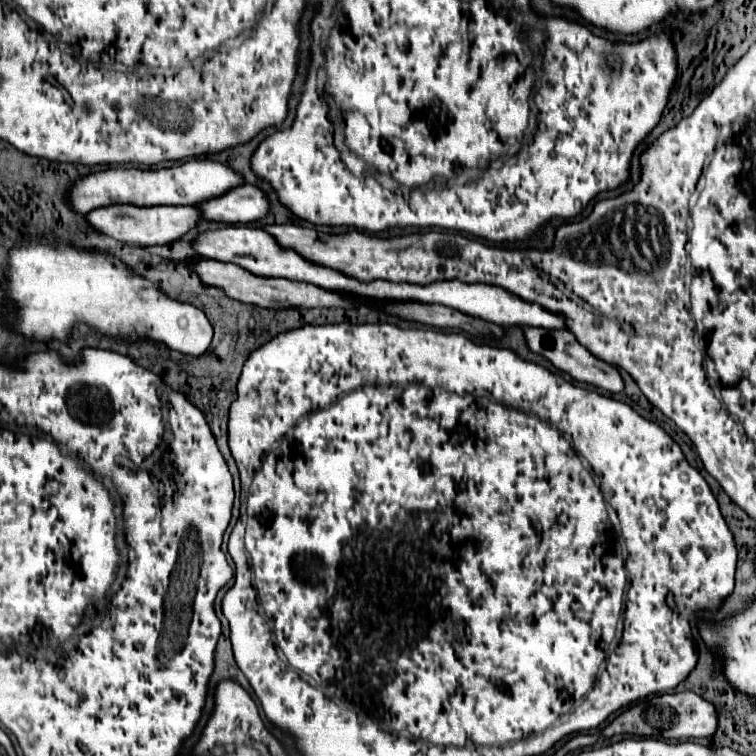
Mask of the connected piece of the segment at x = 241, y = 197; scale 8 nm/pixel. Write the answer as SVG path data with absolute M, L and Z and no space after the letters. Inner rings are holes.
M239 186L199 206L207 220L227 224L249 224L269 214L269 198L257 186Z

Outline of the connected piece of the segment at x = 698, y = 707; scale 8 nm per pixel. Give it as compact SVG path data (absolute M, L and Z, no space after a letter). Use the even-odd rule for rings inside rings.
M673 692L673 694L659 694L639 700L629 710L635 712L623 712L611 722L613 732L629 732L639 736L659 736L661 740L685 740L685 738L713 738L717 728L717 712L715 706L695 692Z

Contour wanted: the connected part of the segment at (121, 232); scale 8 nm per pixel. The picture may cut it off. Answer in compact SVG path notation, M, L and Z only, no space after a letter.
M115 204L107 208L97 208L95 212L87 214L87 222L115 240L135 244L135 246L155 246L155 244L173 244L175 240L187 236L191 230L197 228L201 220L201 210L195 206L131 206L131 204Z

